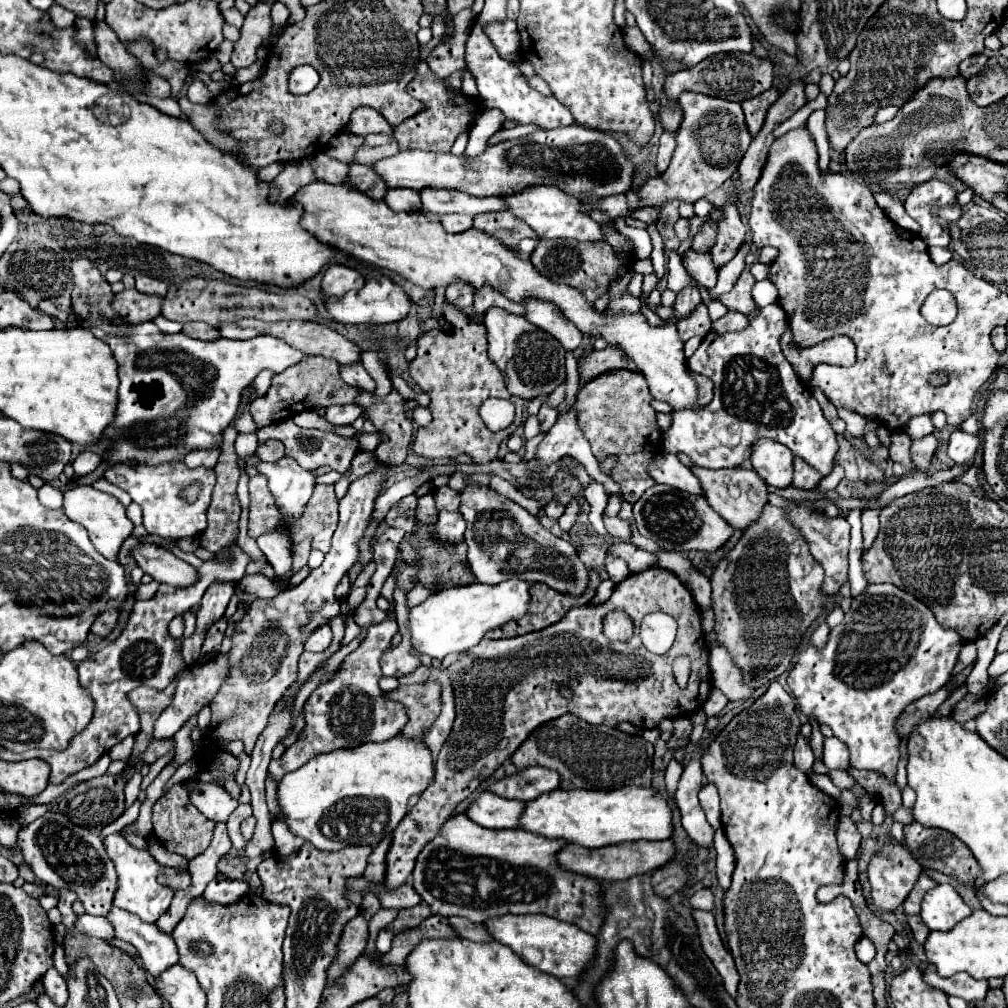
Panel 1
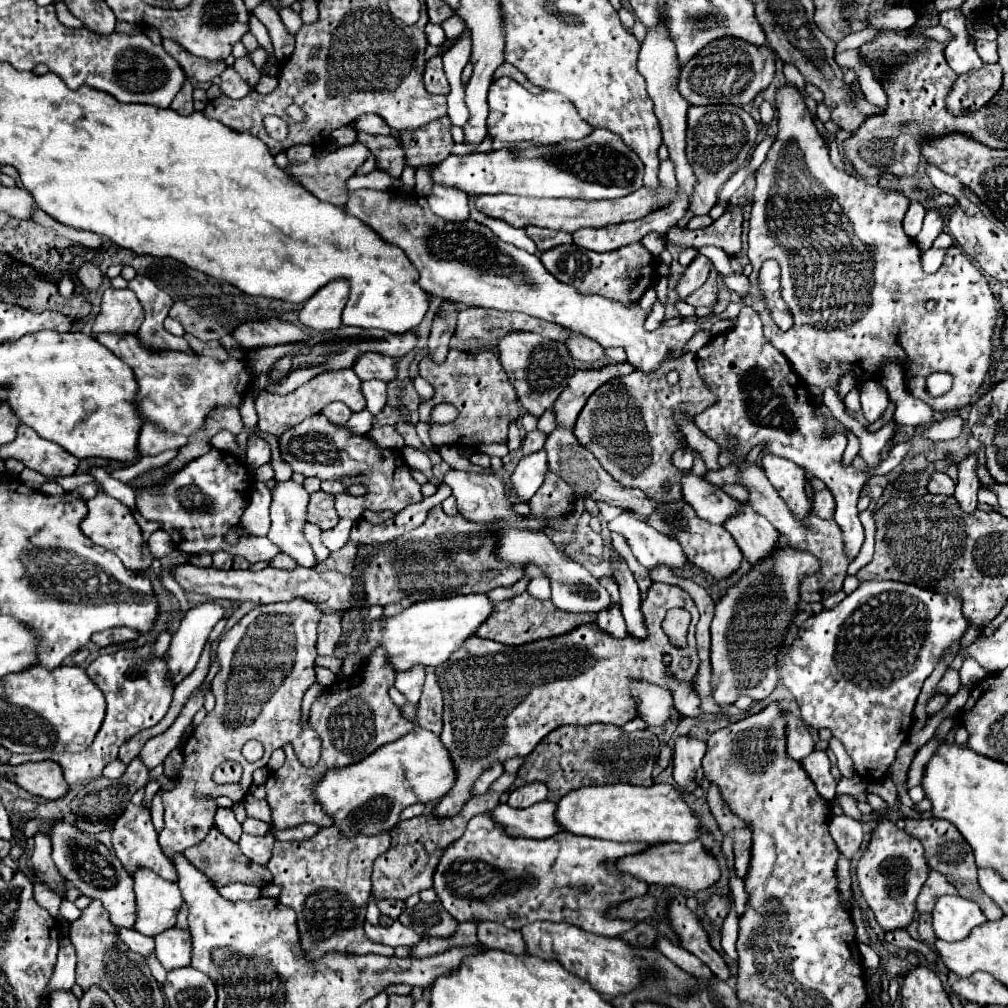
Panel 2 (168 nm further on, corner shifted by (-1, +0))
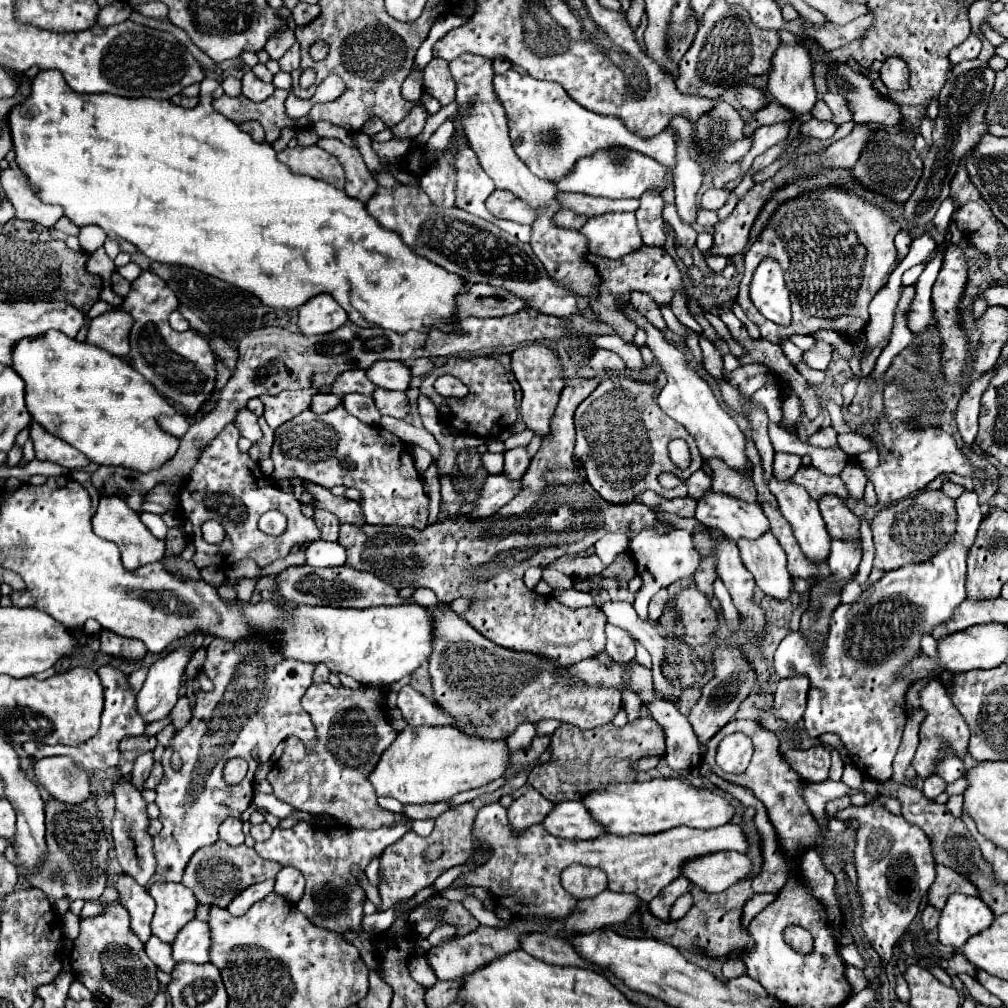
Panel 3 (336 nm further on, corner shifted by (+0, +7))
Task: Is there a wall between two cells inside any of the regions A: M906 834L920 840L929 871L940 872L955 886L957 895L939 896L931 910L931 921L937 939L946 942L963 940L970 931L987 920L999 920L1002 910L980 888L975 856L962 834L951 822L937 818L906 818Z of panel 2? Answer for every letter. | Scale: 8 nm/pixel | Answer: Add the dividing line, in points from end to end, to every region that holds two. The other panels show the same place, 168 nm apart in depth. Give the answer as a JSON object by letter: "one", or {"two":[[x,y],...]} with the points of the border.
{"A":{"two":[[957,895],[959,894],[971,899],[987,919]]}}

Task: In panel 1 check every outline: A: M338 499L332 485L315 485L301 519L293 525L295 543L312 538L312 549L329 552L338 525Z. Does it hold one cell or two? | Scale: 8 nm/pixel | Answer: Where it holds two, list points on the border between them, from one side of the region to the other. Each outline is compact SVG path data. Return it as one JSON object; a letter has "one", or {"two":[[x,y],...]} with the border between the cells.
{"A":"one"}

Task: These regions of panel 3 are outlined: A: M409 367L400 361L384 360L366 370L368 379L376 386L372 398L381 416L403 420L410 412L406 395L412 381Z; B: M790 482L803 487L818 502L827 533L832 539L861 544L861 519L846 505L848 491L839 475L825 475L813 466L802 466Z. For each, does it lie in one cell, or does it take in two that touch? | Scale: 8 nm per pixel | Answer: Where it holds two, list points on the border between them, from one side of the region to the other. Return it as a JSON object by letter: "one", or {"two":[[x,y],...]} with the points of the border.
{"A":{"two":[[376,387],[381,386],[385,389],[405,392]]},"B":{"two":[[819,502],[826,494],[834,494],[844,502]]}}

